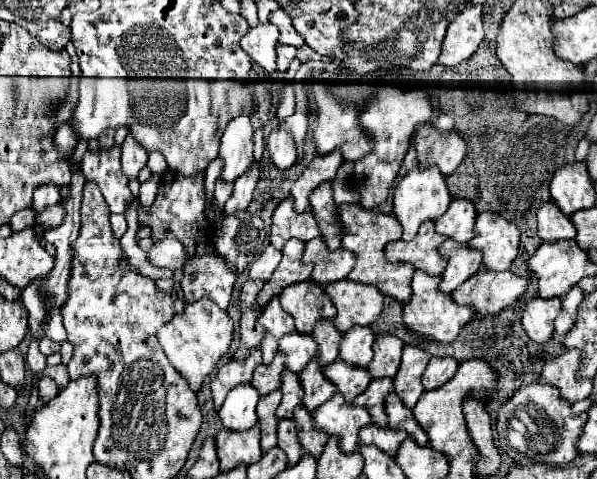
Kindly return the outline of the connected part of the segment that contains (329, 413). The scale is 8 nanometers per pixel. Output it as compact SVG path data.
M335 393L329 401L319 405L313 413L313 425L329 435L341 437L341 449L345 453L353 453L359 445L361 427L371 423L371 415L367 409L359 405L349 405L341 393Z

